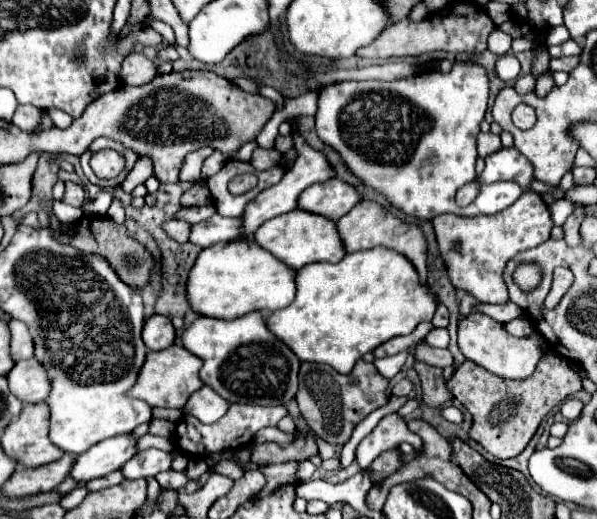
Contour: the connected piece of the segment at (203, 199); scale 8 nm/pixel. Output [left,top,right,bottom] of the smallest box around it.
[181,181,211,207]

